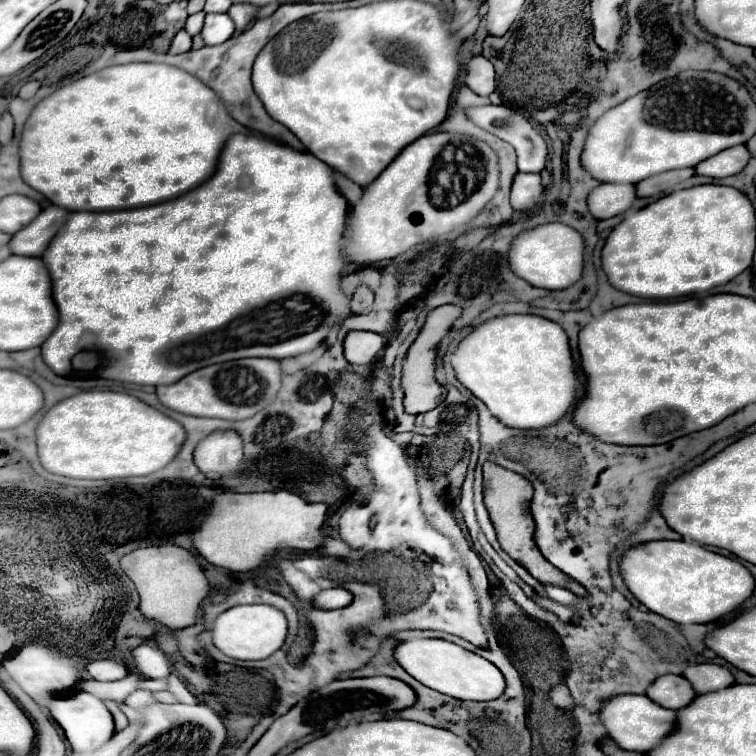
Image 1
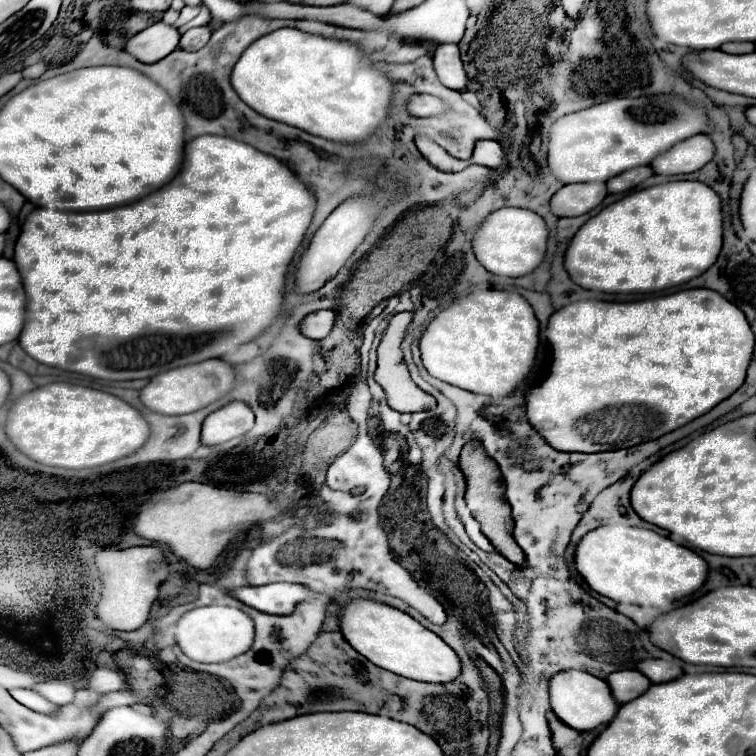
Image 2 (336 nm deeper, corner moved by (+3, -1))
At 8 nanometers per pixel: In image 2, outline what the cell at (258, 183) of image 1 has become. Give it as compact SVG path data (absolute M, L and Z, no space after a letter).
M198 136L184 144L184 164L180 172L164 188L138 202L100 212L60 212L36 208L22 224L22 232L14 248L14 264L22 276L26 292L26 322L20 332L18 344L28 356L46 366L86 374L100 380L152 378L160 372L184 364L220 358L222 354L232 352L234 348L260 336L278 316L286 266L298 250L316 206L314 196L308 192L310 190L306 188L306 184L298 180L296 174L278 158L256 150L246 142L238 142L226 136Z

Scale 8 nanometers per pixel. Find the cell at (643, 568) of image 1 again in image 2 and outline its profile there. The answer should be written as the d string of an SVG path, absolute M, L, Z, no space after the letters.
M600 526L582 536L576 546L574 566L584 582L614 602L638 606L666 606L694 594L706 580L706 562L666 536L636 526Z

